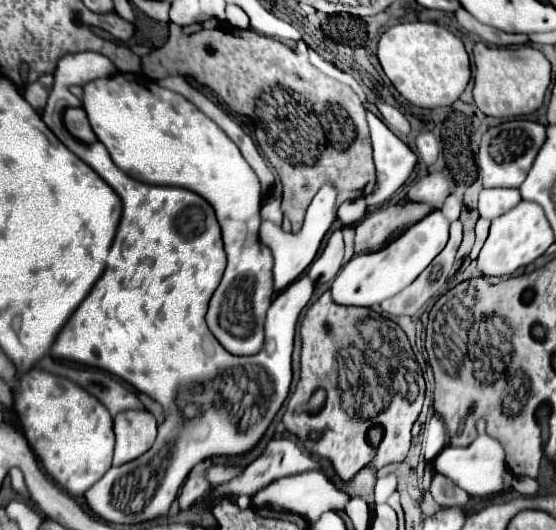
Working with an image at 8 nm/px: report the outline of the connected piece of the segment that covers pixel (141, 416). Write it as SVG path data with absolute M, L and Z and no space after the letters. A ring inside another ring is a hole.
M122 411L114 417L114 433L114 465L122 465L144 455L152 447L158 423L148 411Z

